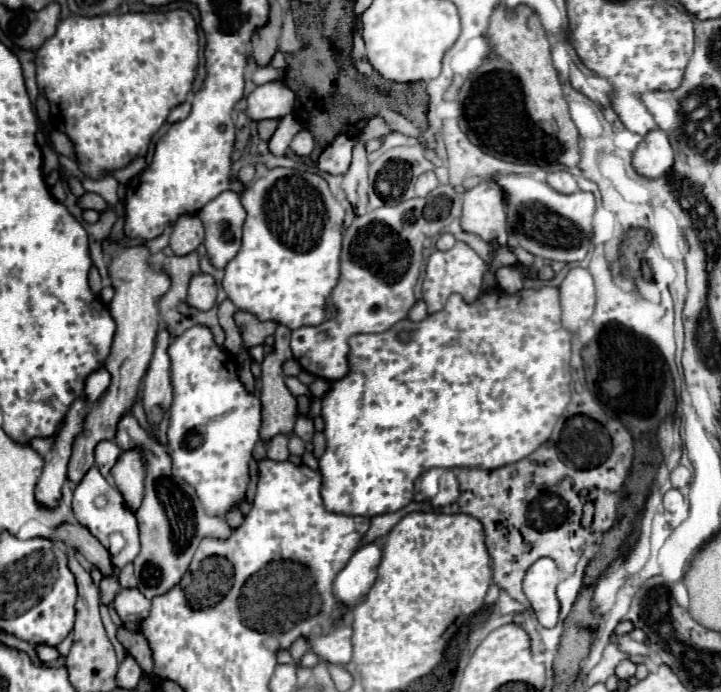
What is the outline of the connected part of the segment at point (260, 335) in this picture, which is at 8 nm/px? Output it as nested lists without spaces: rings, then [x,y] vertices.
[[[236,311],[234,319],[236,319],[236,325],[238,325],[240,333],[242,333],[246,349],[262,345],[264,339],[276,331],[274,321],[264,321],[262,323],[262,321],[258,321],[254,315],[250,315],[246,311]]]

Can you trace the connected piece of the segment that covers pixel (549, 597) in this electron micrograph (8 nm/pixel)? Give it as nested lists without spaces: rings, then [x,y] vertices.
[[[538,559],[538,563],[526,571],[522,591],[528,597],[542,627],[554,627],[558,623],[560,603],[556,597],[556,585],[562,581],[562,577],[564,575],[558,571],[552,559]]]

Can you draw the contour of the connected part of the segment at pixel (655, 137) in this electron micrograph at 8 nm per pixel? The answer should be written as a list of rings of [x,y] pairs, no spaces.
[[[660,129],[650,131],[650,135],[646,135],[636,153],[634,153],[634,171],[646,179],[660,179],[664,175],[670,173],[674,163],[674,151],[670,147],[668,135]]]

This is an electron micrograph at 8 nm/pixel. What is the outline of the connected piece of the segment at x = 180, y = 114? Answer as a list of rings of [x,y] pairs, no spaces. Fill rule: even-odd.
[[[184,101],[184,103],[176,105],[176,107],[170,111],[170,115],[168,115],[168,123],[182,121],[182,119],[186,119],[188,115],[190,115],[190,101]]]

